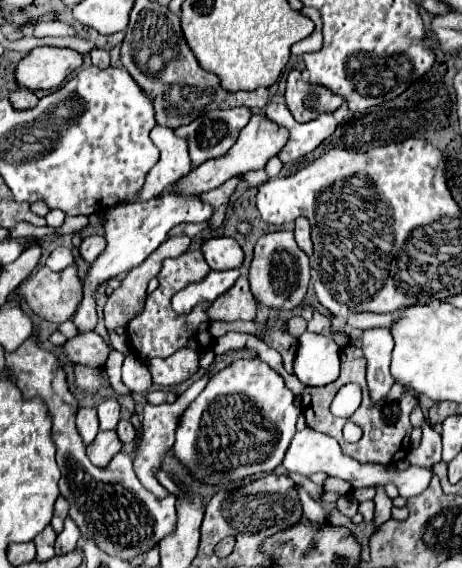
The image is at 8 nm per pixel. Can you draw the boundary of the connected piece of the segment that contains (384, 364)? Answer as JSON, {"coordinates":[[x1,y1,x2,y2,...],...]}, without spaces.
{"coordinates":[[366,329,362,333,362,351,368,359,368,389,374,401,380,401,392,387,390,353,394,349,390,329]]}

